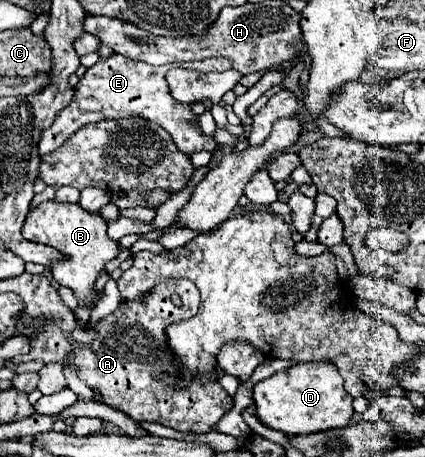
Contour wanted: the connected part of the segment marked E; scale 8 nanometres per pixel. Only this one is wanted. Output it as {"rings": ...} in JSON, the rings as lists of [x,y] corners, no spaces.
{"rings":[[[113,53],[105,59],[101,57],[79,79],[79,85],[75,87],[73,103],[69,103],[69,107],[65,107],[63,111],[59,111],[57,119],[51,123],[51,127],[47,127],[41,133],[39,153],[45,155],[47,151],[61,147],[83,125],[89,125],[93,121],[103,121],[103,119],[121,119],[121,115],[141,115],[149,121],[161,123],[161,127],[165,127],[171,133],[177,147],[187,155],[193,155],[195,151],[203,151],[203,149],[213,153],[217,143],[213,137],[209,137],[201,131],[191,107],[185,107],[183,103],[173,103],[173,97],[169,95],[165,73],[171,67],[175,67],[175,65],[155,67],[155,65],[141,63],[141,61],[135,61],[125,55],[117,55],[117,53]]]}

